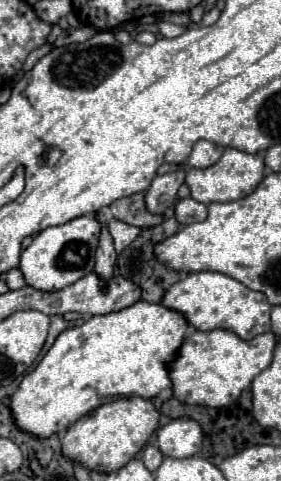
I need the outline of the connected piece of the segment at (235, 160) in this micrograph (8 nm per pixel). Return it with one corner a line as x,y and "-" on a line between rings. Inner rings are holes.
225,149
221,161
217,161
215,165
207,169
189,169
185,177
185,185
189,187
191,197
199,203
215,203
215,201
225,203
247,197
263,179
263,175
265,175
265,165
261,155
249,155
237,149

